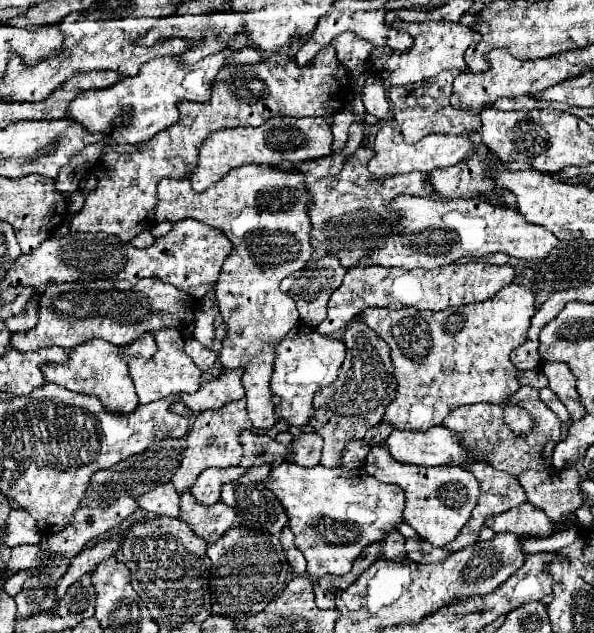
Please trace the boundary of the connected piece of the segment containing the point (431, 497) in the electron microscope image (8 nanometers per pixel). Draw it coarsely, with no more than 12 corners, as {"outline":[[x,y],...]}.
{"outline":[[397,464],[365,470],[405,492],[403,520],[433,546],[467,524],[479,484],[461,466]]}

